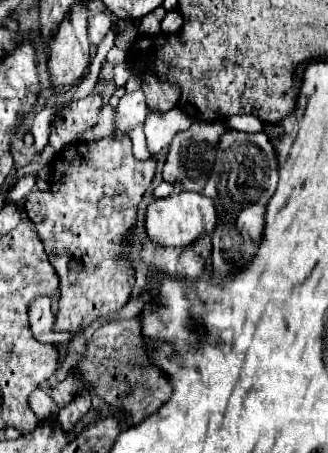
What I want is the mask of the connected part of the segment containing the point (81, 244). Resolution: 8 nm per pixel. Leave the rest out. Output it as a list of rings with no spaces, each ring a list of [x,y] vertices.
[[[117,131],[113,137],[99,141],[77,141],[55,155],[49,171],[49,191],[31,191],[25,197],[25,211],[39,233],[53,269],[61,279],[61,297],[57,311],[57,331],[79,333],[95,323],[101,315],[117,313],[129,299],[135,283],[135,265],[127,259],[129,237],[137,223],[137,205],[155,177],[155,159],[137,161],[131,151],[131,139]]]

